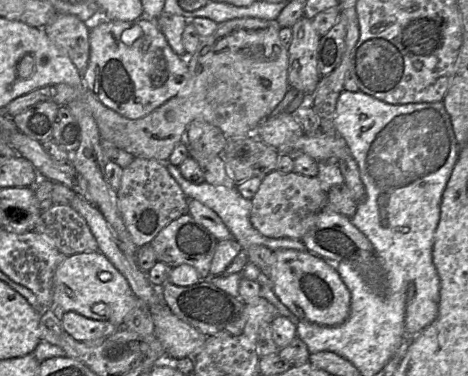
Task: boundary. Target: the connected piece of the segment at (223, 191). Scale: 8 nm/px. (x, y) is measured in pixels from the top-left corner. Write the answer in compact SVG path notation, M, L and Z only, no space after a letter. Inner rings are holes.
M159 161L164 164L170 175L179 184L185 196L188 199L198 200L207 207L215 211L222 219L224 224L230 230L233 238L242 246L244 250L248 250L251 246L262 245L272 251L280 249L294 249L302 252L309 252L301 240L292 238L269 238L260 234L250 222L250 213L252 208L252 200L244 198L237 189L237 186L226 187L223 185L211 185L208 182L194 184L183 177L179 167L171 164L170 161Z

